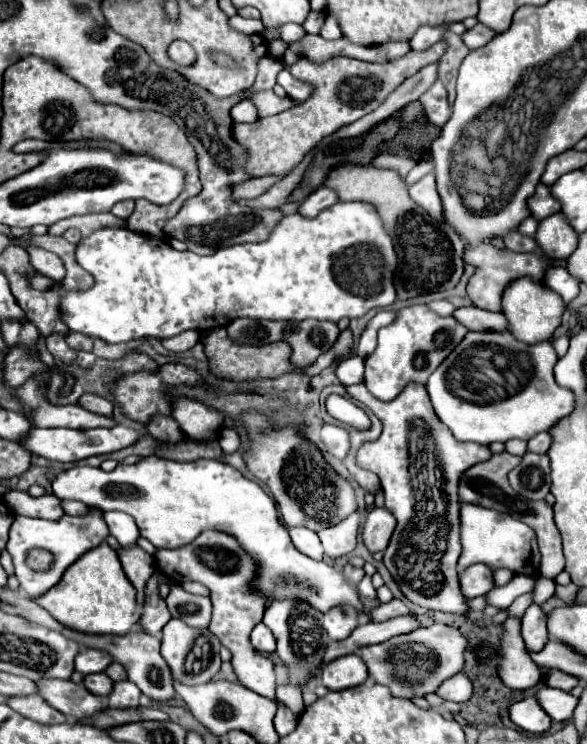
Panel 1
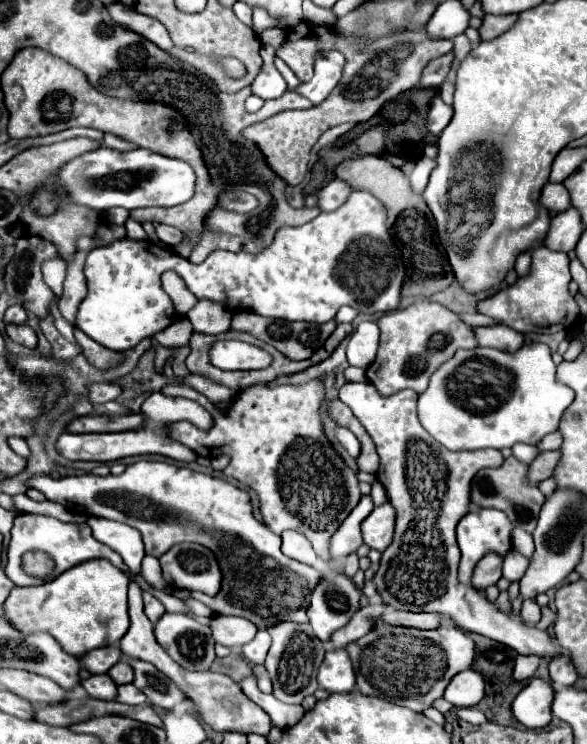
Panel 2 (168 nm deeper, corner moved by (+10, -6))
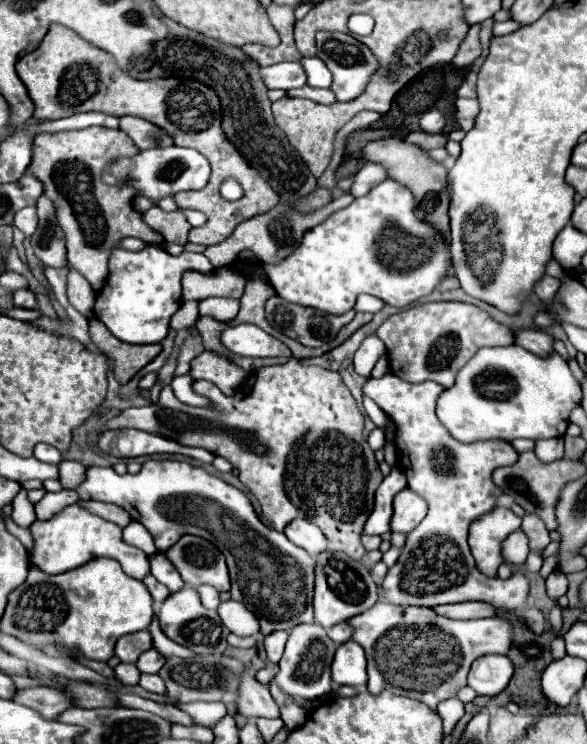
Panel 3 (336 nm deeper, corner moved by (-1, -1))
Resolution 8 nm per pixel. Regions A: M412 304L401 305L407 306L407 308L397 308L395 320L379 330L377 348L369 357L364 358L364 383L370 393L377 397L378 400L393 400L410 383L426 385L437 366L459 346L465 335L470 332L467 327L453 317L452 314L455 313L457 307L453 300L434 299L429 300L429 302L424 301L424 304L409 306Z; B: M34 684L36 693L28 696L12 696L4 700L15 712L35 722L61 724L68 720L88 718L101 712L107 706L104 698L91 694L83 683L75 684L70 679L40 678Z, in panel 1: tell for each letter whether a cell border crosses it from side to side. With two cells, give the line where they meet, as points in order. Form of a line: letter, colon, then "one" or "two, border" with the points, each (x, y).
A: two, border (427, 302), (440, 315), (452, 315)
B: two, border (35, 693), (52, 706), (69, 719)

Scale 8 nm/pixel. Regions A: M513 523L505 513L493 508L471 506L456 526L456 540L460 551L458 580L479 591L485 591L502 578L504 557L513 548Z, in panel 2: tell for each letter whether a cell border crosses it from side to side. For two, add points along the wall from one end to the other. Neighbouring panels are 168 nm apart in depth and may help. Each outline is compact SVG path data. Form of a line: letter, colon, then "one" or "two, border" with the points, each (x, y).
A: two, border (503, 557), (496, 552), (487, 553), (473, 567), (469, 578), (470, 584)

